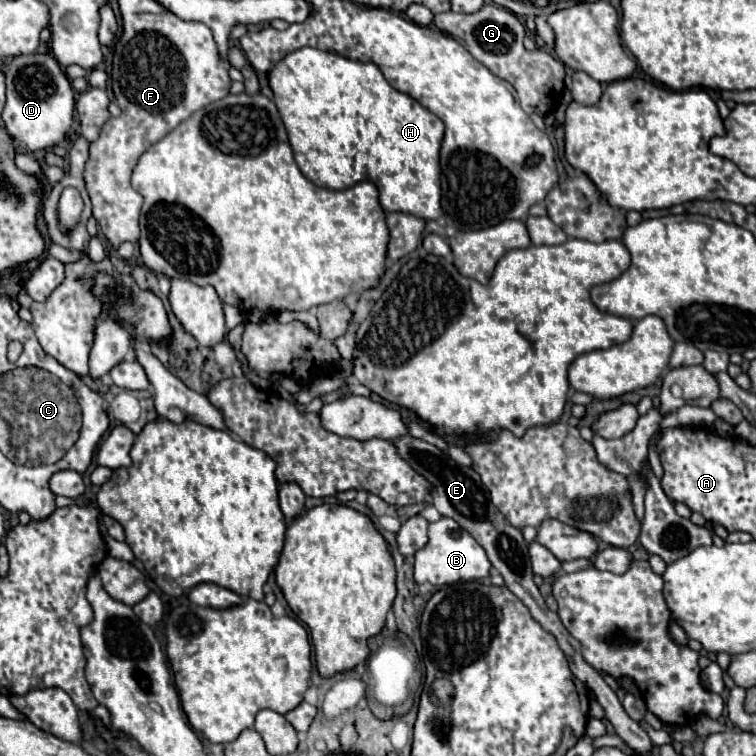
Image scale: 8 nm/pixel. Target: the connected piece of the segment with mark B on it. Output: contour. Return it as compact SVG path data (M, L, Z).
M441 517L435 523L429 523L429 541L423 549L415 553L415 581L431 583L431 585L451 585L457 581L483 579L489 575L491 563L483 551L483 547L453 519Z

